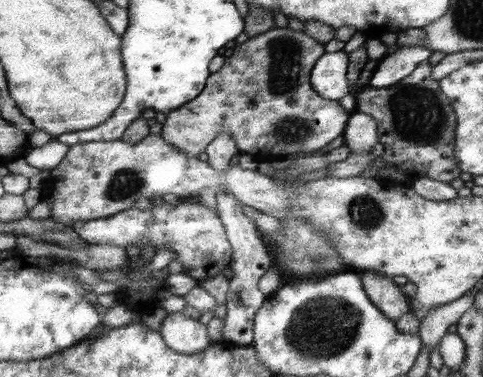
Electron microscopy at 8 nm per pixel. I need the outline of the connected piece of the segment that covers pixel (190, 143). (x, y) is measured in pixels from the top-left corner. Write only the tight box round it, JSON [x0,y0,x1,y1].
[161,27,349,162]

